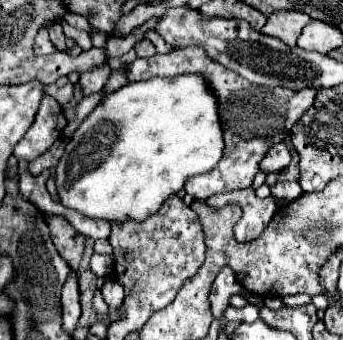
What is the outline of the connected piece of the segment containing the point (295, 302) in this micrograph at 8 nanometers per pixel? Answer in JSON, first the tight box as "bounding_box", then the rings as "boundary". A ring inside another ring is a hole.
{"bounding_box":[282,294,312,307],"boundary":[[[307,294],[284,296],[282,300],[286,307],[300,307],[312,302],[312,297]]]}

